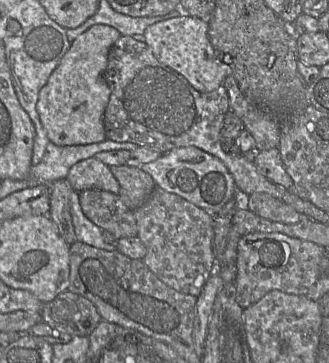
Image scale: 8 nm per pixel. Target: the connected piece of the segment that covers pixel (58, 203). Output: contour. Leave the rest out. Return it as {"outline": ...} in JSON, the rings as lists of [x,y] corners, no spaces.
{"outline":[[[67,178],[58,179],[50,184],[50,210],[48,215],[69,246],[76,242],[70,210],[72,191],[75,190]]]}

